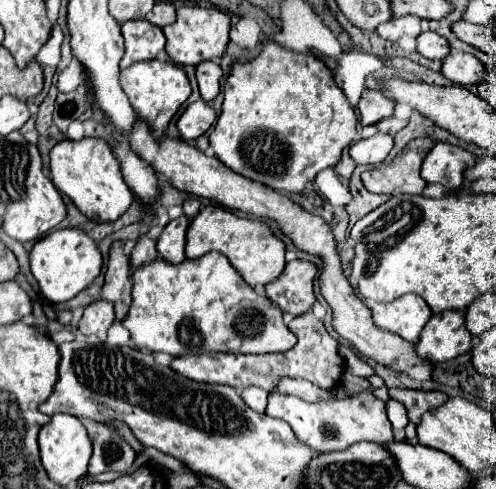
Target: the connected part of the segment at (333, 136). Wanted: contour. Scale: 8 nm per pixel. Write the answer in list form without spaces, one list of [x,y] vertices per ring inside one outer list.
[[[272,40],[262,46],[256,58],[232,64],[224,84],[222,114],[210,132],[210,146],[216,158],[238,174],[274,190],[302,192],[306,182],[314,180],[320,170],[332,168],[340,160],[342,150],[356,136],[356,122],[354,106],[336,86],[330,68],[322,60],[288,50]]]

